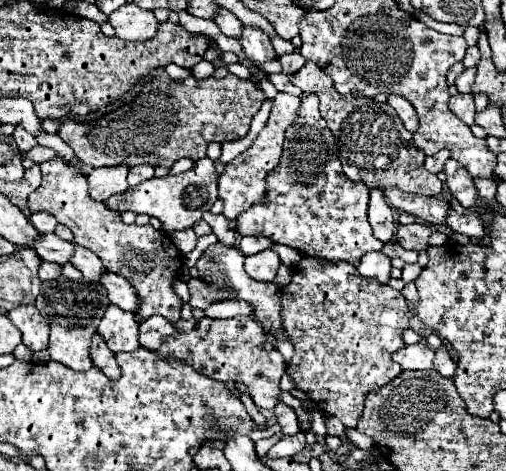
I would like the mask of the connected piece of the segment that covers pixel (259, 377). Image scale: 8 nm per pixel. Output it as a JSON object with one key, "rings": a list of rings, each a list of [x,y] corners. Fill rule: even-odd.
{"rings":[[[153,315],[149,319],[145,319],[141,325],[139,325],[139,345],[157,353],[159,357],[163,359],[179,359],[187,365],[191,365],[197,373],[203,373],[215,381],[221,381],[221,383],[227,383],[227,381],[243,381],[249,391],[251,391],[251,399],[255,401],[257,407],[263,407],[263,409],[275,409],[275,405],[279,403],[279,381],[285,373],[285,359],[283,355],[273,349],[273,351],[265,351],[263,349],[263,343],[267,341],[267,335],[263,331],[263,327],[257,323],[257,319],[253,317],[233,317],[233,319],[209,319],[209,317],[203,317],[203,319],[179,319],[175,325],[165,321],[165,317],[159,317],[159,315]]]}

